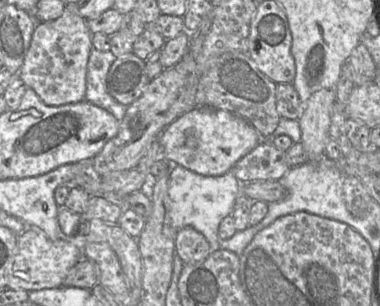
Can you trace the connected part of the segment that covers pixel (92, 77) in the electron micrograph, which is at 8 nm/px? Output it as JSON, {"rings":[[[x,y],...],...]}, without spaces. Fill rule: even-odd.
{"rings":[[[91,50],[87,77],[85,100],[110,112],[117,120],[122,120],[127,106],[118,103],[107,92],[106,78],[108,71],[117,58],[108,51]]]}

